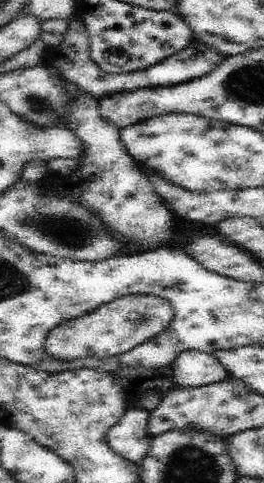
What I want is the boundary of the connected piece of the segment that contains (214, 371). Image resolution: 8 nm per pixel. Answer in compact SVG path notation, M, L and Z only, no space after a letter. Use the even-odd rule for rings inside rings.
M189 350L174 363L175 379L181 386L201 387L223 383L233 377L215 354Z

